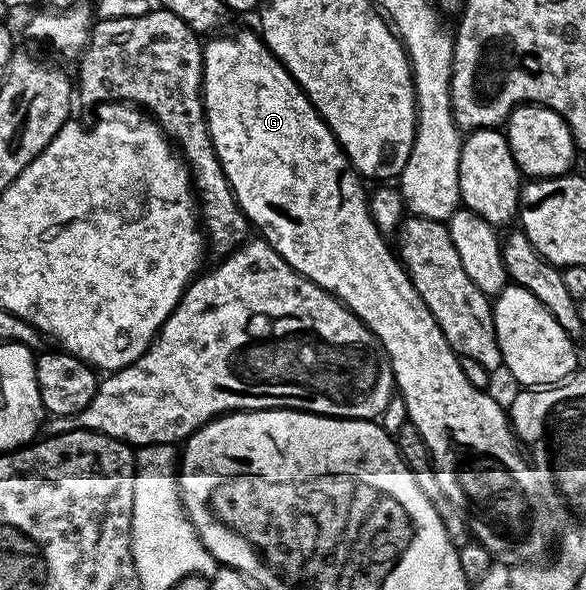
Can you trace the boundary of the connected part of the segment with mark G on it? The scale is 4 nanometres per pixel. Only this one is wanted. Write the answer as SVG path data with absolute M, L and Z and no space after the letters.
M256 31L237 32L234 36L221 35L214 35L204 41L201 95L205 101L207 130L211 134L211 142L215 146L215 154L219 158L219 166L223 166L223 174L231 186L233 196L237 199L237 204L240 206L242 214L246 216L250 225L256 231L257 228L261 231L258 233L300 276L306 276L312 284L317 284L325 292L337 297L380 340L381 348L388 354L389 365L393 368L393 383L396 391L404 398L405 405L409 411L409 423L415 425L419 430L419 434L423 434L423 442L427 442L429 457L433 460L433 473L439 482L439 487L443 489L443 494L447 494L447 498L451 498L451 502L455 502L455 506L459 511L465 513L466 517L472 521L472 539L482 543L491 556L501 562L533 562L544 557L541 555L544 554L545 547L549 544L549 508L545 505L544 494L541 493L541 480L537 477L536 470L525 461L524 454L520 452L522 449L519 447L517 437L513 435L513 429L503 404L501 408L500 402L495 397L488 396L490 393L486 389L476 388L471 386L471 382L467 382L467 374L463 374L461 361L457 353L447 342L443 330L439 330L431 310L427 310L423 298L415 290L404 264L395 255L390 241L389 244L385 241L388 239L378 228L377 223L373 220L373 215L369 213L369 196L367 195L367 188L365 192L364 186L361 185L364 184L362 177L358 176L353 165L345 157L341 144L327 126L325 119L318 114L313 103L305 97L304 90L293 81L293 75L273 55L272 50L267 47Z

